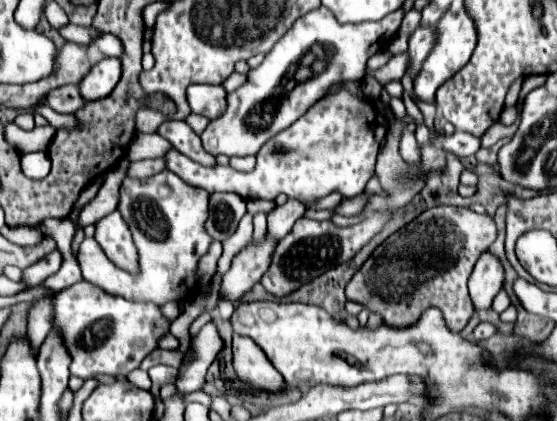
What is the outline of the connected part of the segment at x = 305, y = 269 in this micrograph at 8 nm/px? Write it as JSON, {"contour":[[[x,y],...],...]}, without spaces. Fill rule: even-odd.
{"contour":[[[372,212],[356,226],[348,226],[348,228],[340,228],[332,222],[316,222],[308,218],[296,220],[294,228],[278,242],[272,264],[260,280],[262,286],[278,298],[290,294],[292,290],[298,290],[300,286],[308,284],[312,278],[324,274],[328,268],[334,268],[336,264],[348,262],[352,256],[356,256],[356,252],[360,252],[360,248],[364,248],[364,244],[368,244],[388,224],[392,214],[394,212]]]}

